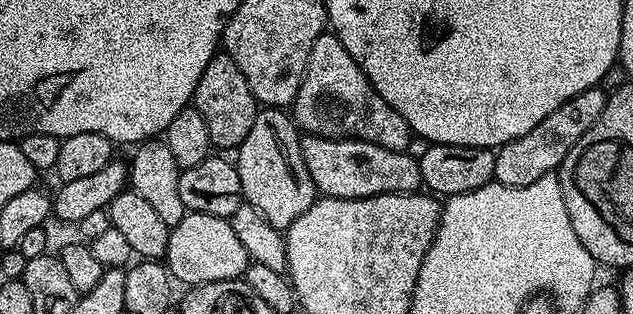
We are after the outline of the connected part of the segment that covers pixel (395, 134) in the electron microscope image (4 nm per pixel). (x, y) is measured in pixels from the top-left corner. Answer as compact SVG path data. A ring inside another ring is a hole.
M324 32L317 44L313 44L307 71L293 103L293 121L303 134L316 134L322 138L355 138L359 142L377 144L390 150L406 151L413 137L409 124L405 124L405 116L393 112L393 108L389 108L389 104L377 96L373 84L369 84L361 68L357 68L357 60L345 52L345 44L341 44L334 32Z

